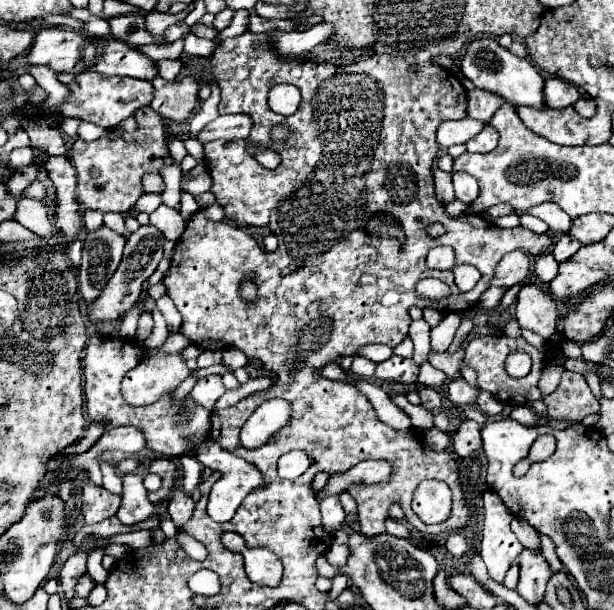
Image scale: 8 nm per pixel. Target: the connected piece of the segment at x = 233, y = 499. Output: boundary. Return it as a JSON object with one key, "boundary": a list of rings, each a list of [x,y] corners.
{"boundary":[[[206,437],[206,441],[202,441],[202,443],[198,443],[190,453],[194,453],[204,467],[210,467],[212,471],[220,473],[220,479],[214,483],[214,487],[210,491],[210,497],[208,497],[208,513],[218,523],[224,523],[230,517],[234,517],[238,505],[242,503],[242,499],[248,493],[252,493],[252,491],[256,491],[260,487],[266,487],[266,477],[262,475],[262,471],[256,465],[252,465],[252,463],[248,463],[248,461],[244,461],[244,459],[240,459],[240,457],[228,453],[228,451],[224,451],[222,447],[212,443],[210,437]]]}

